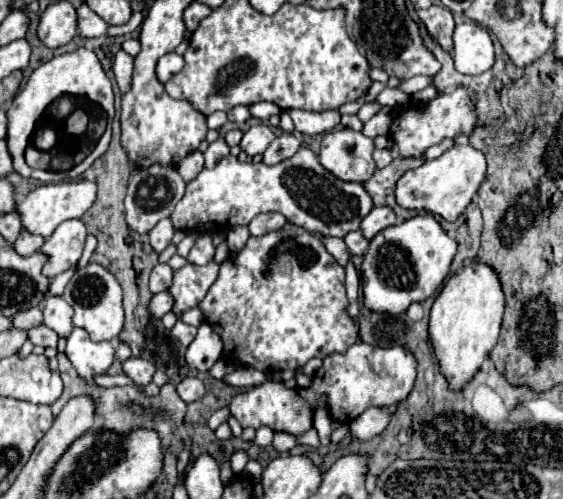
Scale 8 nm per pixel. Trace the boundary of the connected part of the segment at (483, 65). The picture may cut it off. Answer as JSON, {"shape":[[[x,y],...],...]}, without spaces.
{"shape":[[[464,22],[454,30],[454,68],[460,74],[482,74],[494,64],[494,44],[490,34],[476,22]]]}

